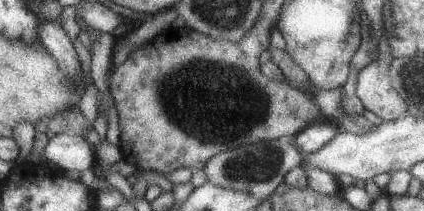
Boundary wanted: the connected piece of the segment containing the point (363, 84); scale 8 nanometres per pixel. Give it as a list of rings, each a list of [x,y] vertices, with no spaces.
[[[385,32],[378,40],[378,53],[377,59],[372,60],[358,74],[356,95],[367,110],[383,121],[405,118],[408,114],[407,103],[391,84],[391,61],[394,57]]]

